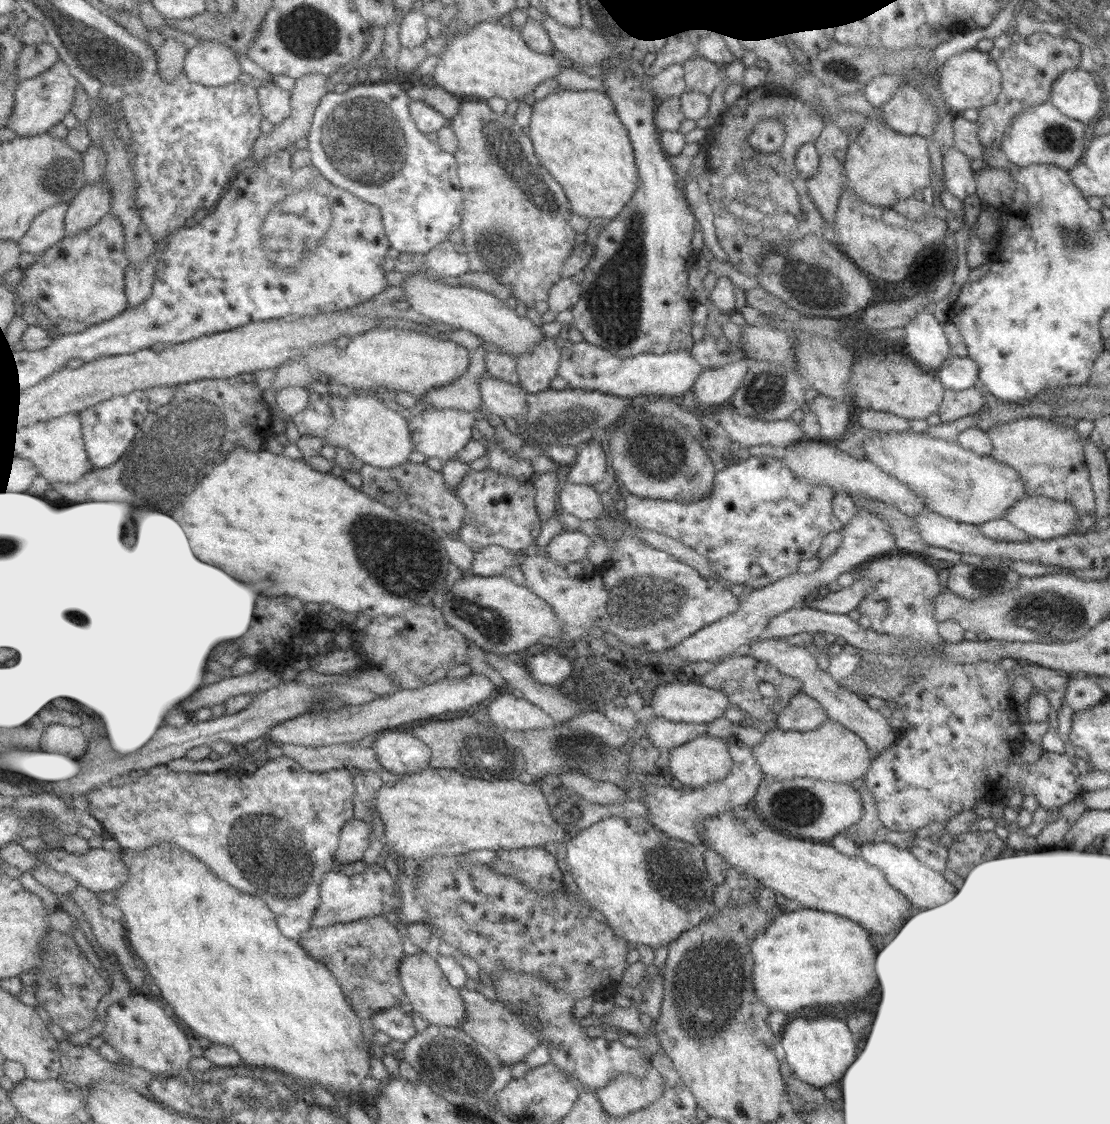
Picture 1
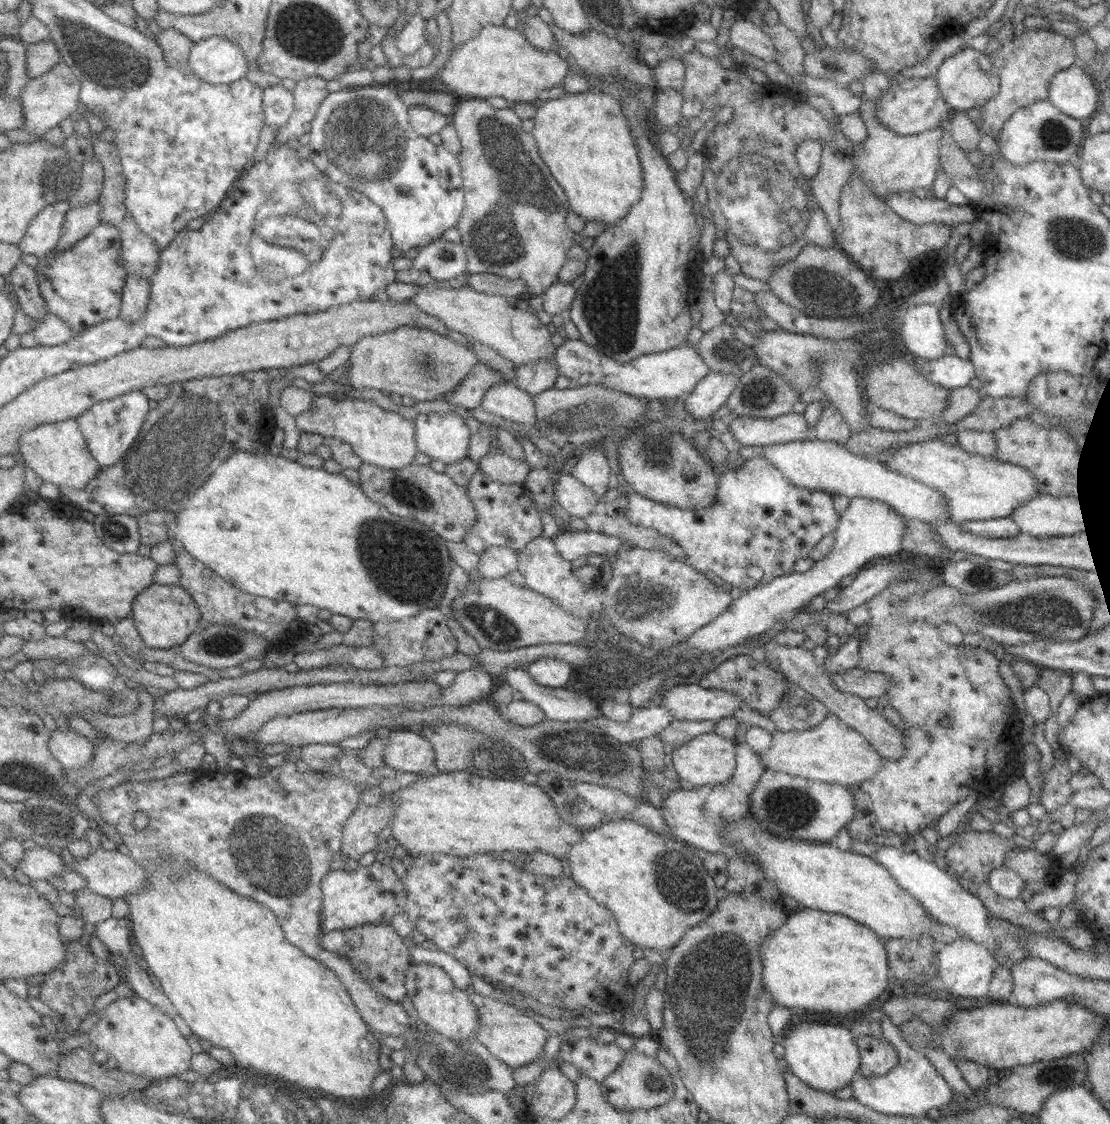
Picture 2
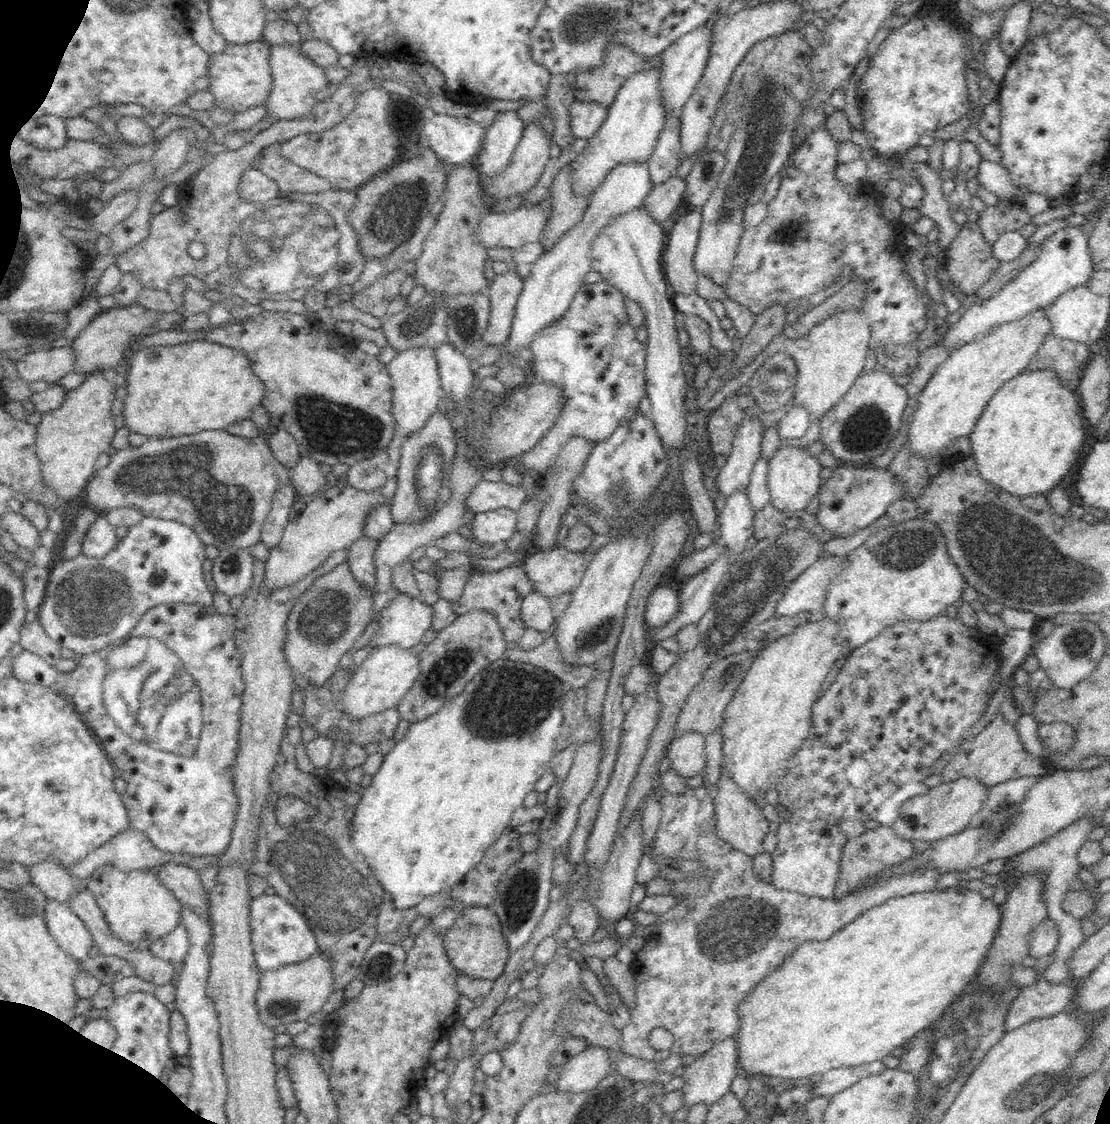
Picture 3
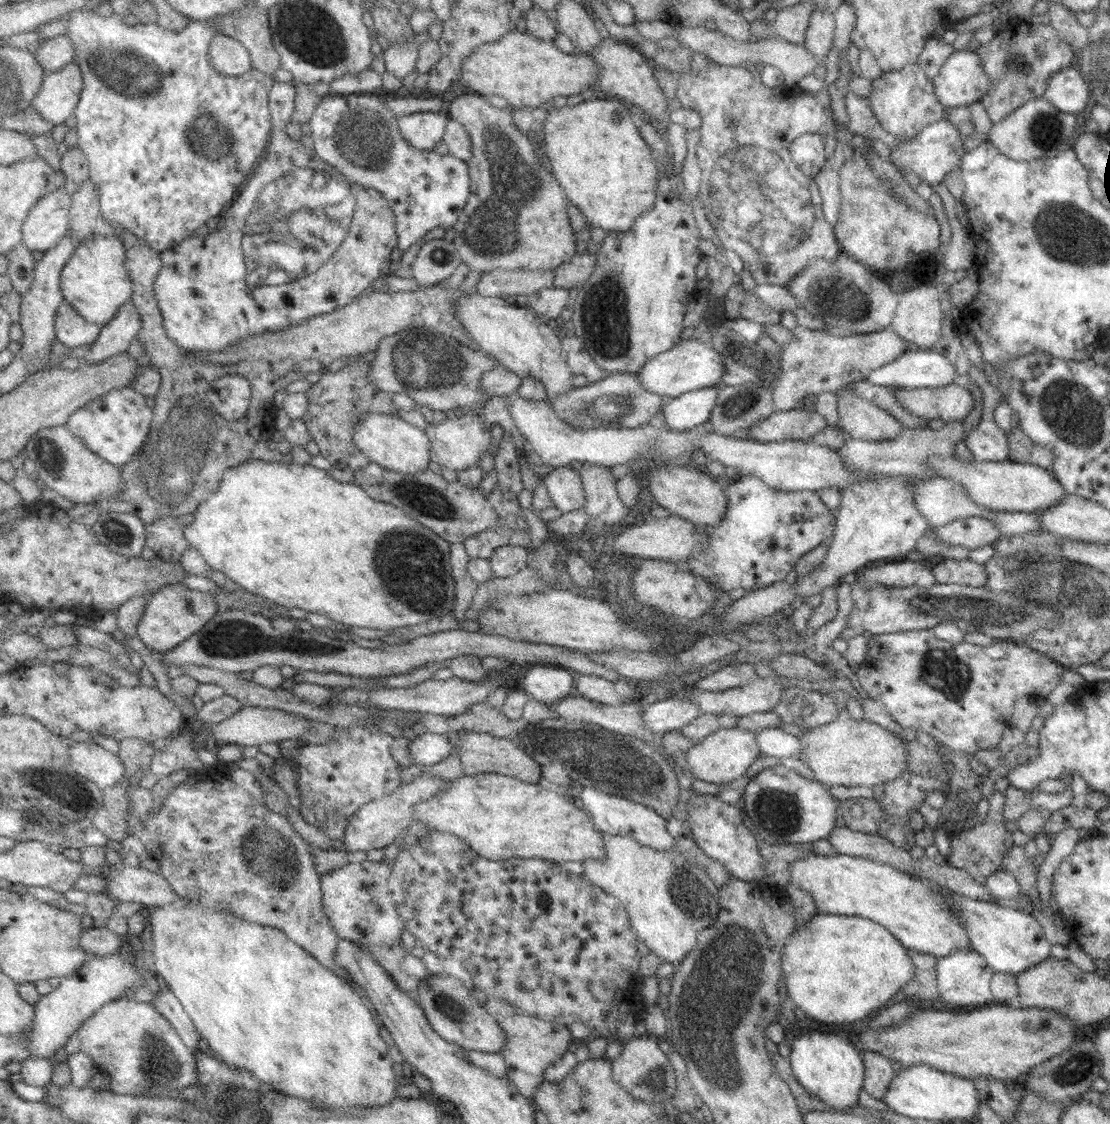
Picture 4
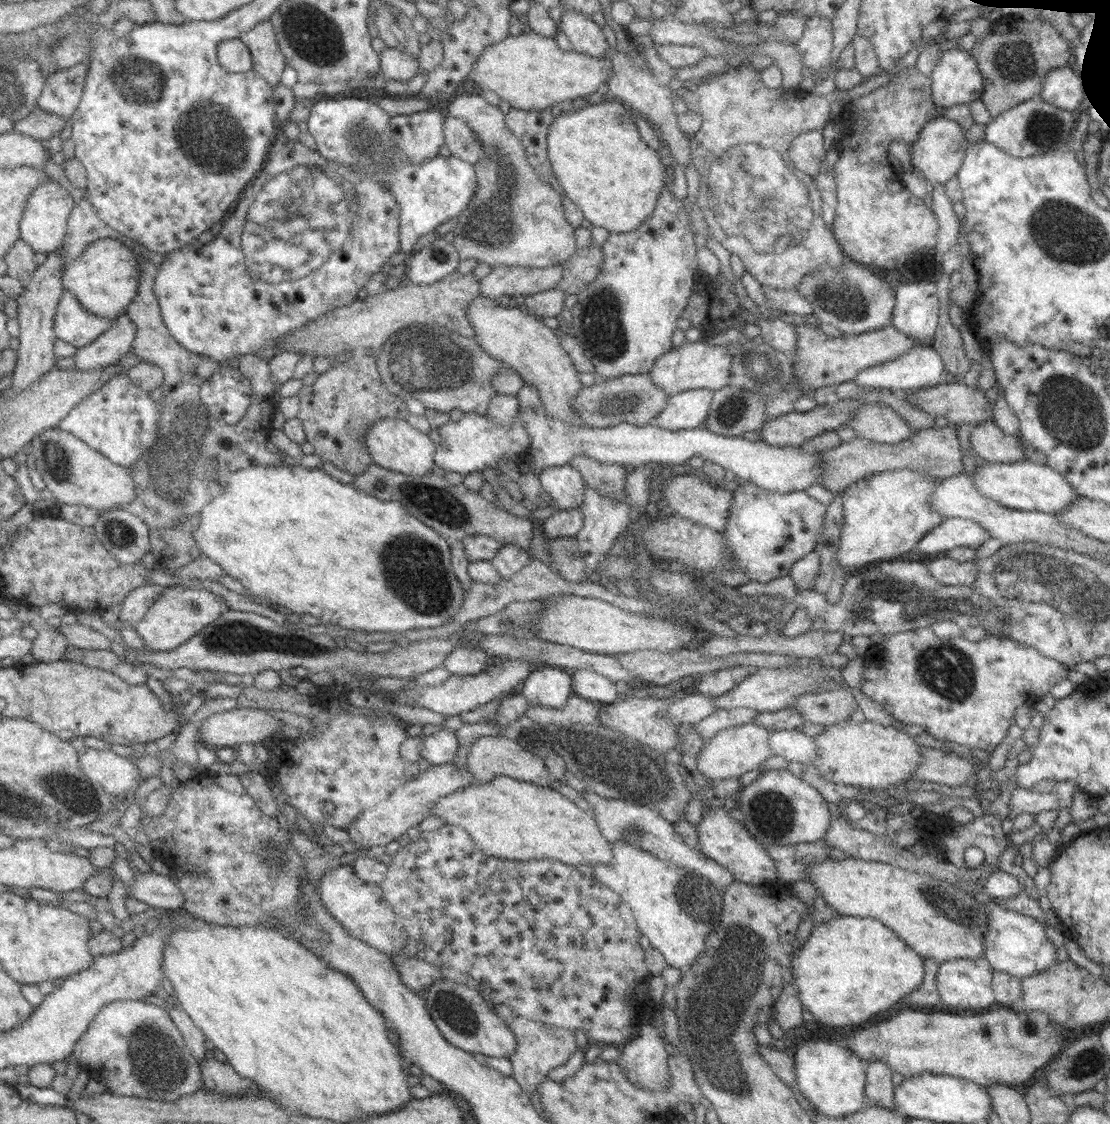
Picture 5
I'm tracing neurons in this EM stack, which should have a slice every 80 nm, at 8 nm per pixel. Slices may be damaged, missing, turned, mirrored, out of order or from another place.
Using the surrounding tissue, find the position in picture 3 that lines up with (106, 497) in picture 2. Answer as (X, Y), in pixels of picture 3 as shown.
(343, 963)

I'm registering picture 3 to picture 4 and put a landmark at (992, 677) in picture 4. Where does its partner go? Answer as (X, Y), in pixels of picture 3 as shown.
(810, 189)

